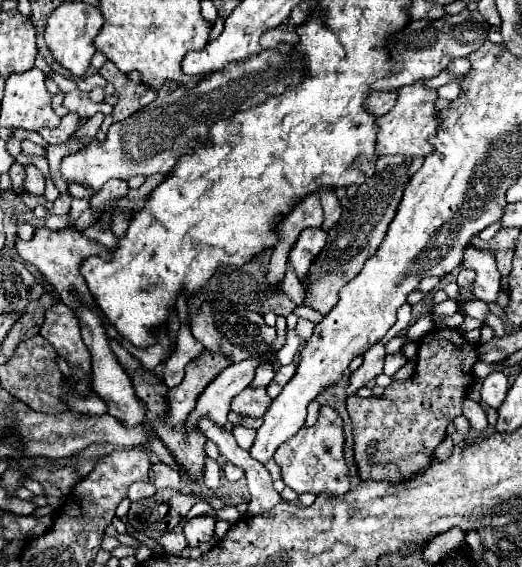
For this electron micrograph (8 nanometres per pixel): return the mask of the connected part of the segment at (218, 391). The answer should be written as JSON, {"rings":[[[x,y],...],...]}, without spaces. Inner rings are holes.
{"rings":[[[248,359],[226,367],[198,397],[194,411],[188,415],[188,427],[196,427],[200,417],[208,417],[222,427],[226,423],[232,397],[252,383],[254,371],[260,363],[260,359]]]}

